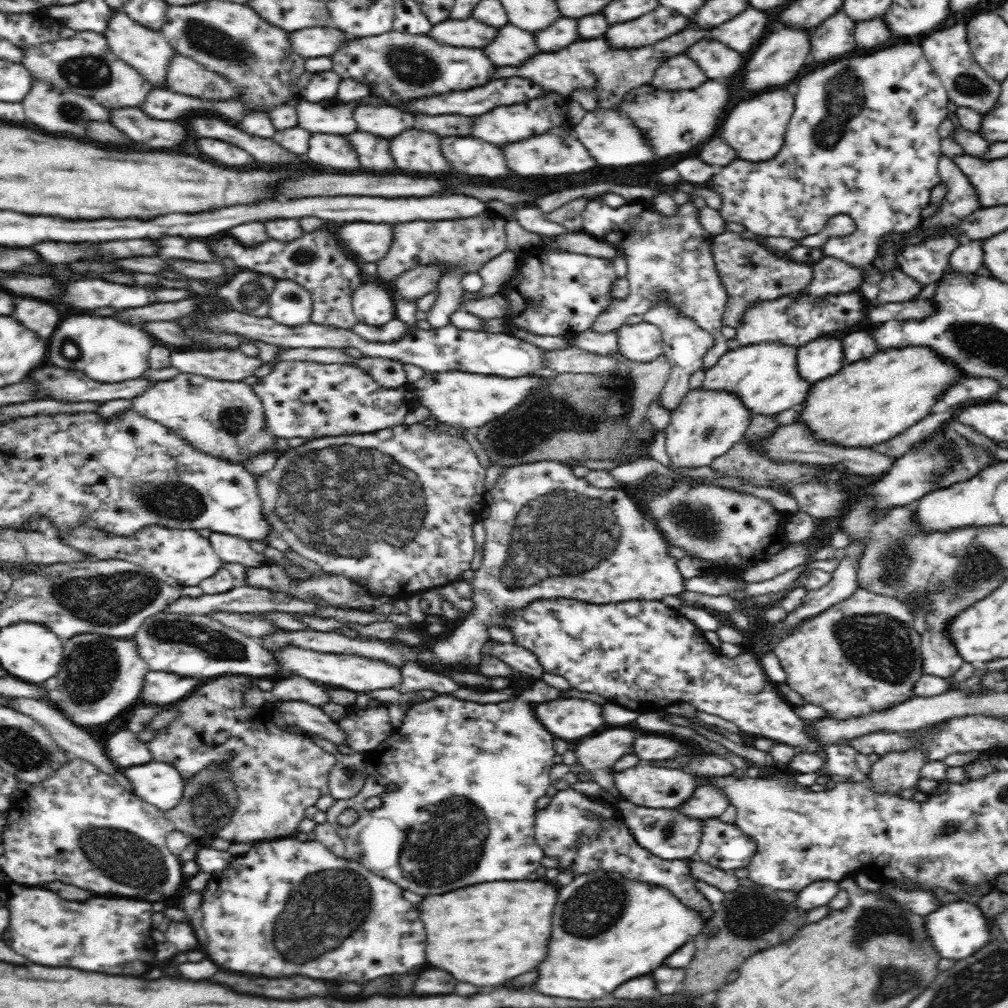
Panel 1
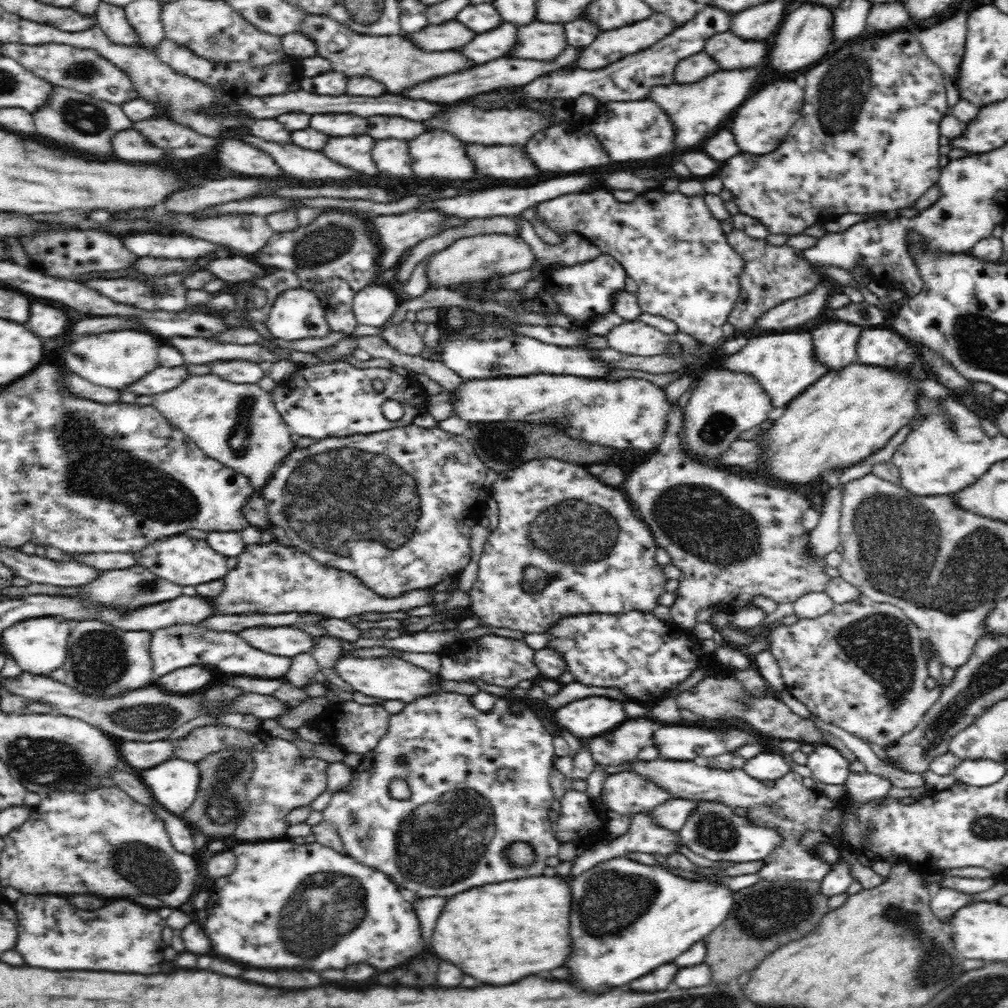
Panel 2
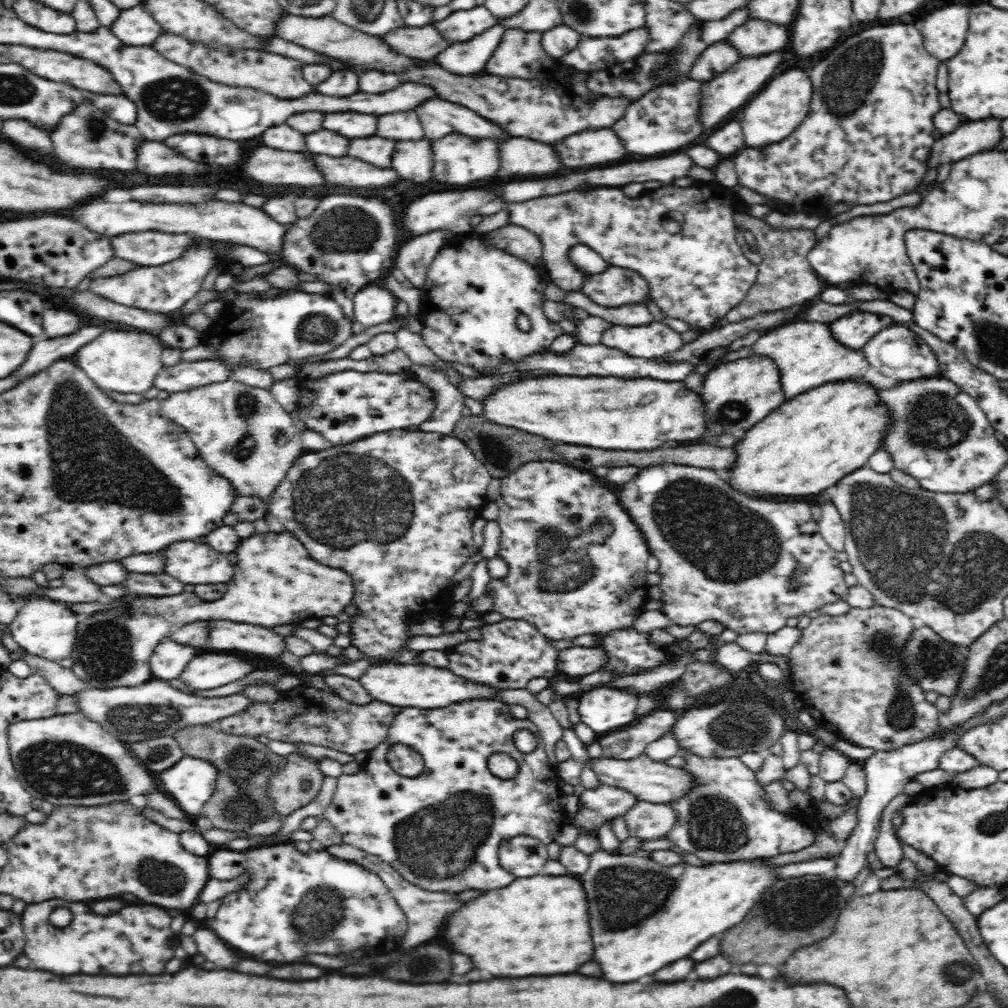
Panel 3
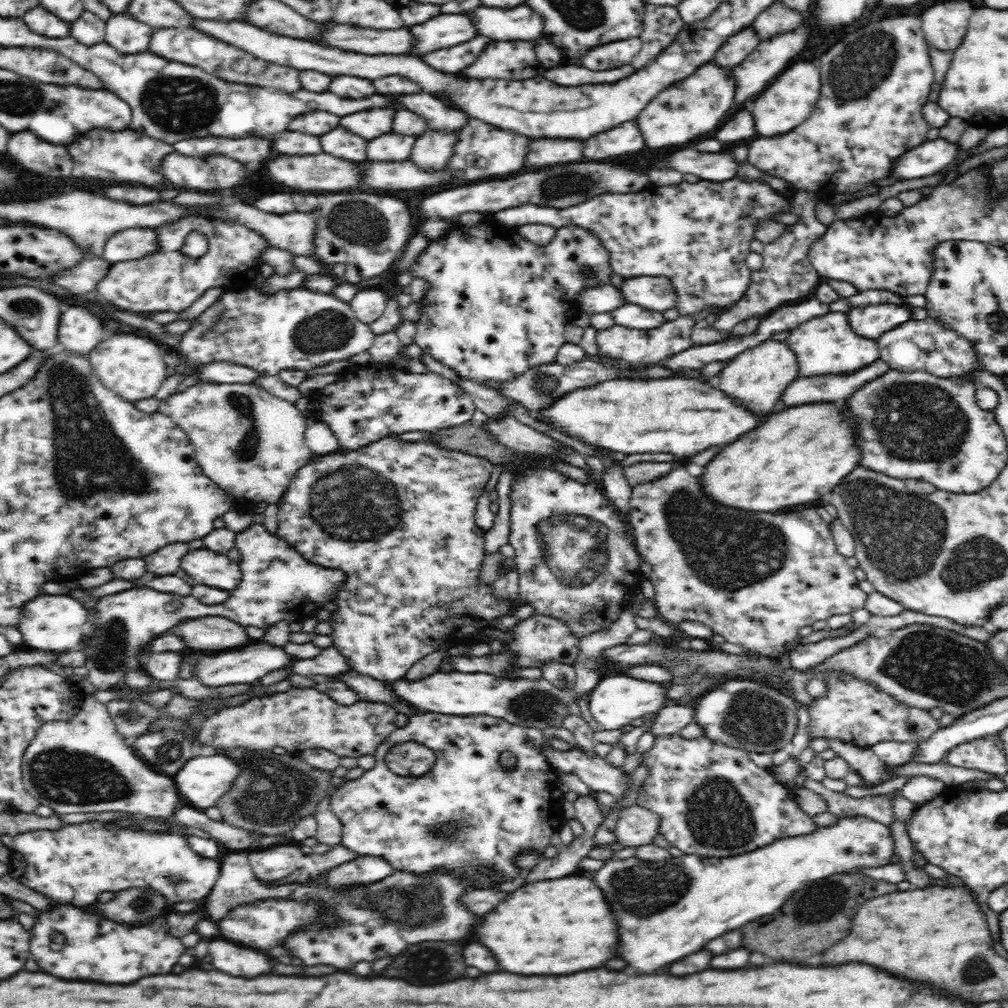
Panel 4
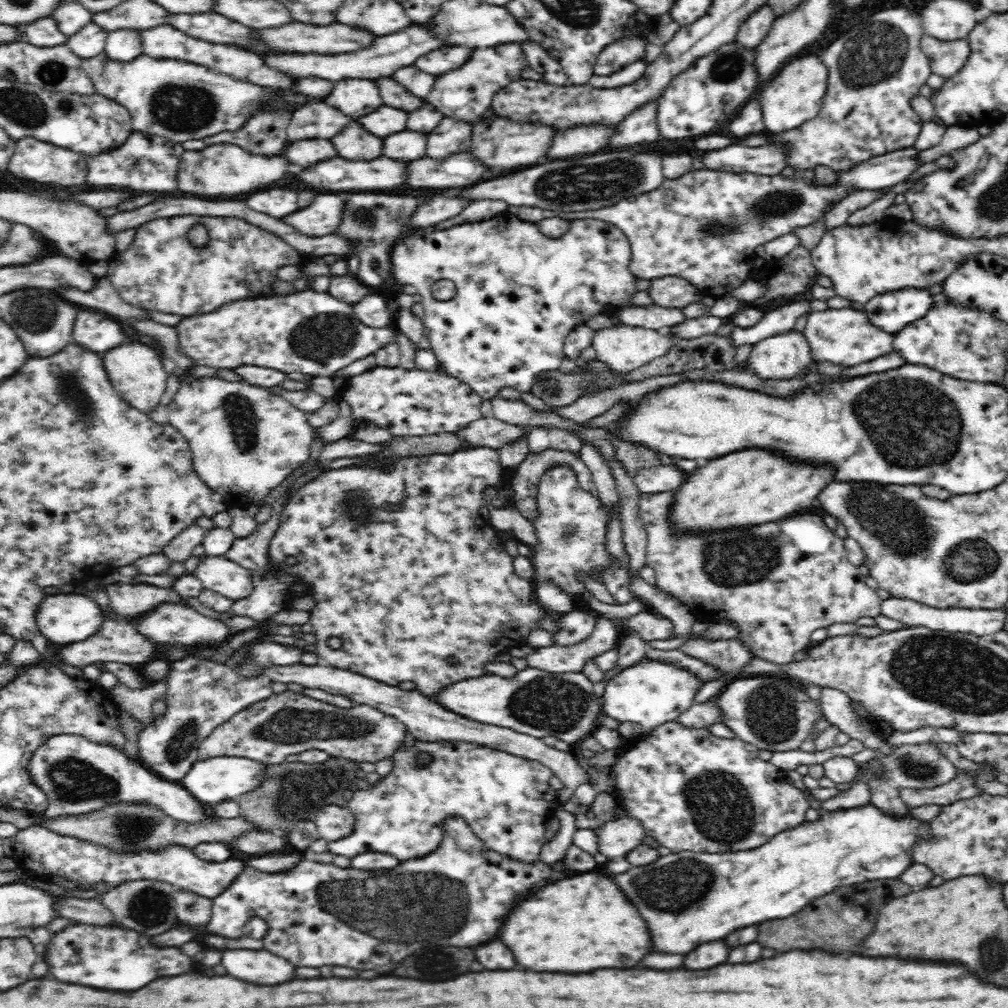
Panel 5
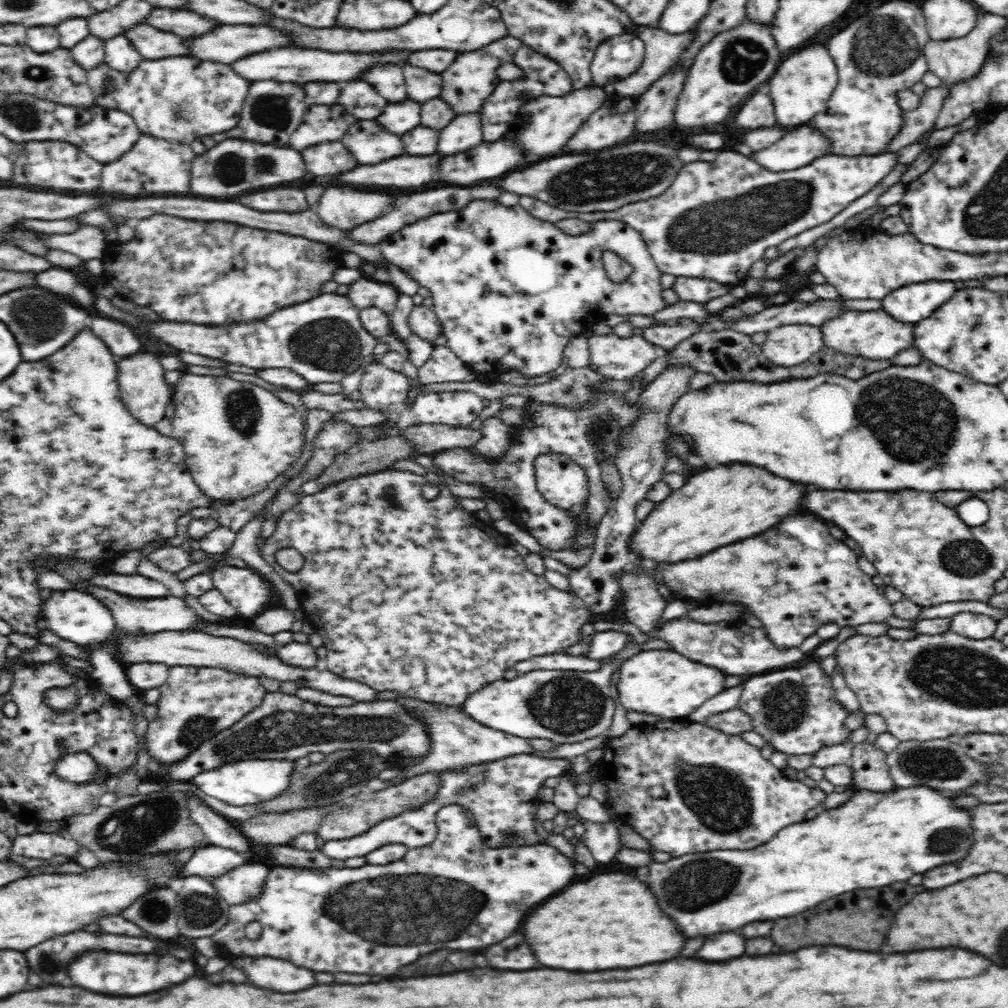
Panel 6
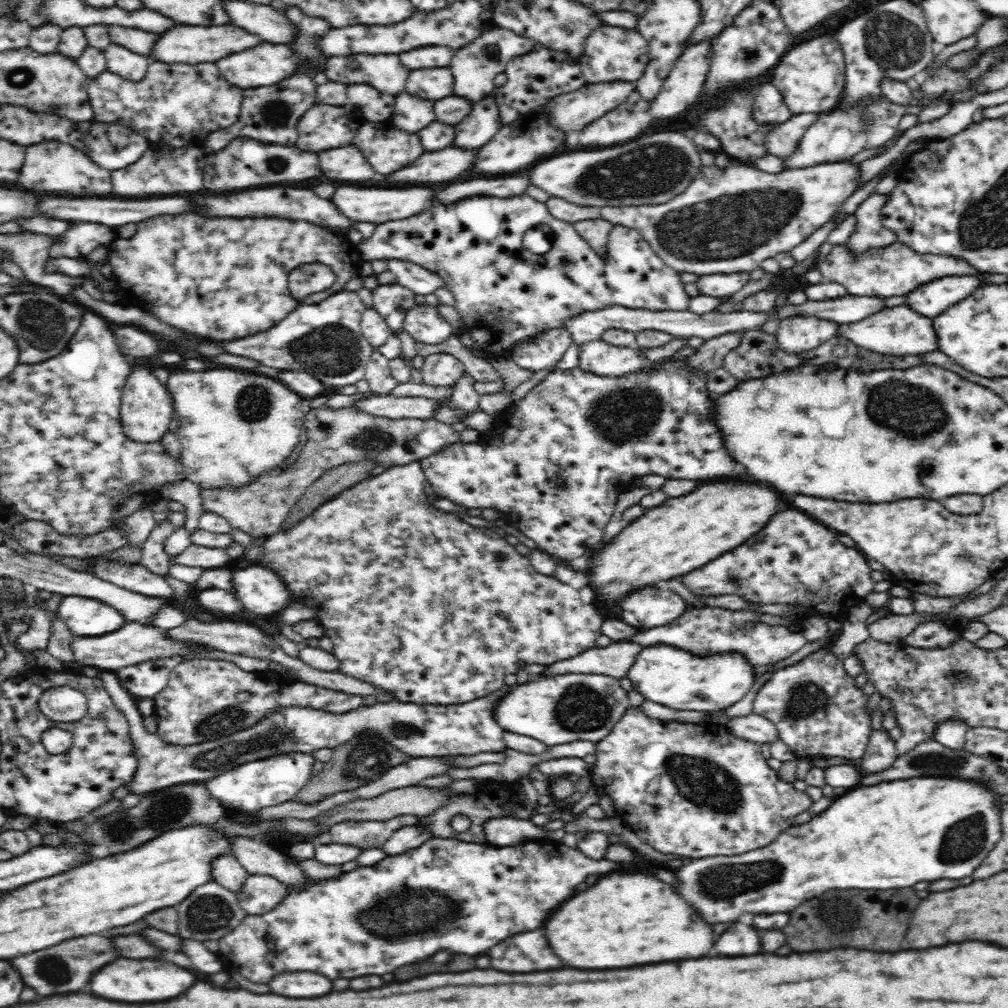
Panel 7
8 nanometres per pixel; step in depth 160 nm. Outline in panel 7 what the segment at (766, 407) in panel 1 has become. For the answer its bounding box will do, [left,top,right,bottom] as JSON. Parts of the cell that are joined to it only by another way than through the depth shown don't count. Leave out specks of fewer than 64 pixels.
[838,306,940,356]

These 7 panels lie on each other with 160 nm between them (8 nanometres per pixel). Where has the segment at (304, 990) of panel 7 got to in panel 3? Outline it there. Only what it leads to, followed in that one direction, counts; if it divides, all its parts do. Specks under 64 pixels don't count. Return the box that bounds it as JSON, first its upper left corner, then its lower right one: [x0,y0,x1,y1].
[194,928,240,970]

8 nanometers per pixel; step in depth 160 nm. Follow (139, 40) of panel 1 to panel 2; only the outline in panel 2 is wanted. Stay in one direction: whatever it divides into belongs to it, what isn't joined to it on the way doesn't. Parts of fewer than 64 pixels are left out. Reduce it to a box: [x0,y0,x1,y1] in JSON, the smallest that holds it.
[94,2,141,46]

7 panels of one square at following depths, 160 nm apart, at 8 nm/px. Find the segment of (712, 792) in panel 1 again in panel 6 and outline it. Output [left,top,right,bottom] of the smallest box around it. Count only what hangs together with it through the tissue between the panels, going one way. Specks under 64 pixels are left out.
[582,821,622,866]

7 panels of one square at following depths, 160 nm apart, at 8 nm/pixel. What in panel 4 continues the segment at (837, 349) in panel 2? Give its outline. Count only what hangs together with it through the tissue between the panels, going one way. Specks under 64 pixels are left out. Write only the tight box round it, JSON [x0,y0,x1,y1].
[849,301,912,340]

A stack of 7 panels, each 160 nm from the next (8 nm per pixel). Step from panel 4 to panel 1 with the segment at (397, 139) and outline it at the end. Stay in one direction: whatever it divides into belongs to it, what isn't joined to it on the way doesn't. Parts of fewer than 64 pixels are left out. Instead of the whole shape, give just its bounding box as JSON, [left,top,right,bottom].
[308,134,360,170]

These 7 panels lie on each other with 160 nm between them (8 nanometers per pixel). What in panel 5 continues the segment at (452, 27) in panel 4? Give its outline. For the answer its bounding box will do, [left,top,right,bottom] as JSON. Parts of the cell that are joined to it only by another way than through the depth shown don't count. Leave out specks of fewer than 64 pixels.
[264,26,444,80]

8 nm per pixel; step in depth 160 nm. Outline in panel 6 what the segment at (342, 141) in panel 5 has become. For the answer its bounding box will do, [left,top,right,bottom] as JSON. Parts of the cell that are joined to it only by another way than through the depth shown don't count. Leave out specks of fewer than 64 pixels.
[342,120,404,164]

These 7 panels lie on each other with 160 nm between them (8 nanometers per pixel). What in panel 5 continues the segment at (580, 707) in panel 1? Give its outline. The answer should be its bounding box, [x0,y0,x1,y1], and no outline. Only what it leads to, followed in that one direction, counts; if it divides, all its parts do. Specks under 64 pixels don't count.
[539,658,705,865]

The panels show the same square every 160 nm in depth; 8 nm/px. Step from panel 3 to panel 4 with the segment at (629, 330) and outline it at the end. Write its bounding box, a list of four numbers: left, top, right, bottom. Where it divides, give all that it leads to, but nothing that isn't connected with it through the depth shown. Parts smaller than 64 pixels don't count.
[595,312,699,368]

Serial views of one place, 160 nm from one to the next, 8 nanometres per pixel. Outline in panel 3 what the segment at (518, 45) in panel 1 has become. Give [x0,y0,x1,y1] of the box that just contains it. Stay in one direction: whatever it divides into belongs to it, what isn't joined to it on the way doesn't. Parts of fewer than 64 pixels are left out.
[434,26,504,74]

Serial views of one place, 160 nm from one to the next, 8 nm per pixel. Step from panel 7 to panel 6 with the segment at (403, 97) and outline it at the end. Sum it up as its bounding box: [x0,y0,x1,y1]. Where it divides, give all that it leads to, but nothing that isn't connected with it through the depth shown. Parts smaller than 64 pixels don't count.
[378,100,420,134]

